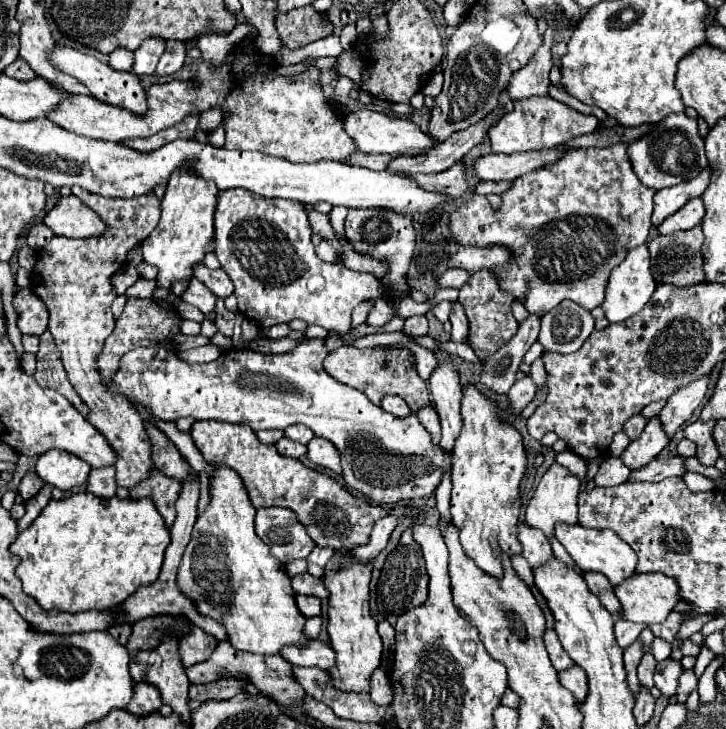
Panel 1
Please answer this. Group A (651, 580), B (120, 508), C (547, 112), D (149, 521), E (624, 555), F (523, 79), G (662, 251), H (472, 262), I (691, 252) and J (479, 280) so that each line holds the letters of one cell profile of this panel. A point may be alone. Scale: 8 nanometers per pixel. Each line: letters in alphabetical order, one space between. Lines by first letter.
A
B D
C
E
F
G I
H
J

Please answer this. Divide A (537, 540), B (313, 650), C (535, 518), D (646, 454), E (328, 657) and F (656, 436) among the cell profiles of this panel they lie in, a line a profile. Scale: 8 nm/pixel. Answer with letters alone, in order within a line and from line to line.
A
B E
C
D F

